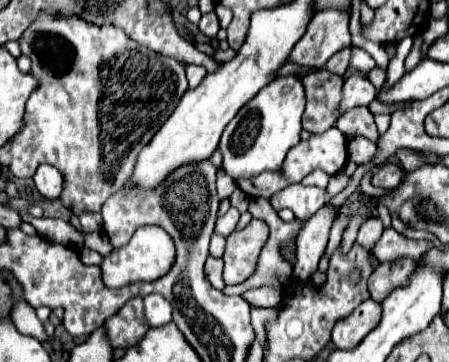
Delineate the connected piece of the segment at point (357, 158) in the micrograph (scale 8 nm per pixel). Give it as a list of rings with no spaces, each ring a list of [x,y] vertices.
[[[358,137],[358,139],[350,141],[350,145],[348,145],[348,159],[356,165],[366,163],[368,159],[372,159],[374,153],[376,153],[376,143],[372,143],[364,137]]]

